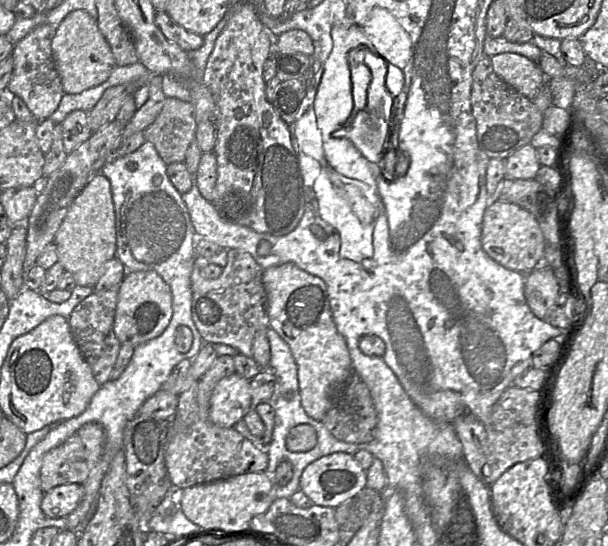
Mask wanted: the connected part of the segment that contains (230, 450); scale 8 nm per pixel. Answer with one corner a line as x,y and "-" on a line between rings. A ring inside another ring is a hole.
218,356
197,382
197,420
188,430
175,433
165,450
165,465
174,489
182,490
194,485
252,472
264,472
268,466
268,453
240,434
233,427
213,424
209,419
210,398
216,384
224,377
236,373
233,357

